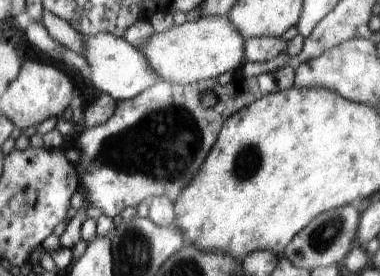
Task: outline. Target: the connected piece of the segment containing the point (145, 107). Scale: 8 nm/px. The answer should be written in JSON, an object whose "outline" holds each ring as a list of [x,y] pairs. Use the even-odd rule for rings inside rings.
{"outline":[[[282,66],[273,72],[251,78],[242,76],[242,71],[238,69],[234,72],[230,83],[226,85],[220,84],[217,78],[185,85],[172,84],[157,78],[135,98],[117,102],[116,109],[108,121],[77,132],[80,160],[75,167],[81,191],[90,205],[98,207],[110,219],[116,215],[122,215],[128,207],[137,207],[146,197],[155,198],[162,195],[174,204],[180,192],[190,185],[196,173],[199,172],[201,163],[214,145],[224,122],[254,100],[280,90],[290,89],[294,86],[294,82],[295,69],[291,66]],[[206,91],[212,91],[217,95],[217,101],[213,107],[205,107],[200,103],[201,96]]]}

